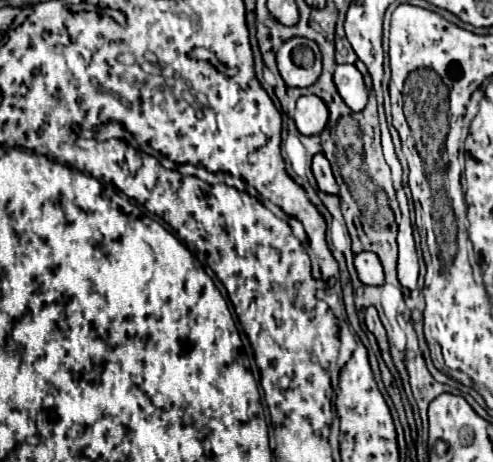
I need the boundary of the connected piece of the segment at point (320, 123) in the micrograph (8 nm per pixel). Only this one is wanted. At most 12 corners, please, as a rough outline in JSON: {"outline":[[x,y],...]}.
{"outline":[[301,96],[293,120],[301,134],[321,134],[329,110],[319,96]]}

